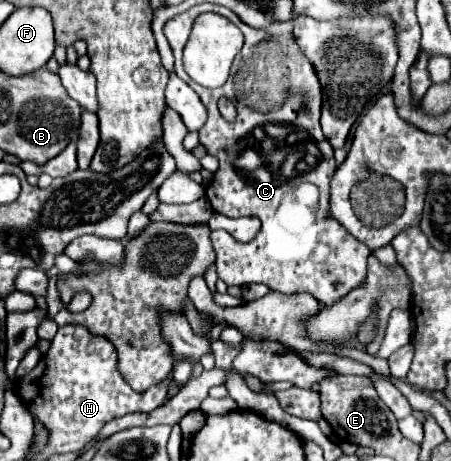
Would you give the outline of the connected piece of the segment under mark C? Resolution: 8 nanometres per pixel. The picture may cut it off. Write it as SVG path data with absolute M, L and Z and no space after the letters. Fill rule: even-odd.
M240 23L238 27L240 27L240 31L244 33L244 47L242 47L242 51L236 55L236 59L234 59L234 63L232 63L230 77L228 77L228 81L226 81L224 87L220 87L220 89L206 89L206 87L200 87L198 83L192 83L192 79L188 79L188 73L182 69L182 59L176 59L176 75L178 75L182 81L186 81L186 83L198 93L198 97L202 99L202 103L204 103L206 109L208 109L208 121L206 121L206 125L200 129L200 143L206 147L208 155L214 155L214 157L218 159L218 163L220 163L220 167L218 167L218 171L214 173L214 179L212 179L212 183L210 183L210 187L212 187L212 191L214 191L214 199L212 199L214 211L218 211L218 213L232 218L254 215L260 217L260 221L262 221L260 233L258 233L252 241L248 241L248 243L236 241L230 233L224 230L211 232L210 239L213 248L216 249L218 277L220 277L228 287L230 287L230 285L242 287L242 285L248 285L248 283L264 283L264 285L270 287L272 291L278 291L278 293L284 293L284 295L310 293L312 297L316 297L316 301L318 301L320 305L334 305L336 301L340 301L340 297L346 297L352 289L360 287L360 285L366 281L366 259L368 259L368 255L370 255L370 249L368 249L362 241L358 241L356 237L352 237L338 221L332 221L332 217L328 217L328 179L332 177L332 173L334 173L334 169L336 169L336 161L334 161L334 151L332 151L332 147L328 145L328 141L326 141L326 137L324 137L324 133L322 133L322 129L320 129L322 87L320 87L320 81L318 81L316 69L314 69L314 65L304 57L304 53L300 53L300 49L298 49L298 45L296 45L296 41L294 41L294 37L292 37L292 27L290 27L290 25L278 23L278 25L276 25L276 31L274 31L274 25L270 25L270 27L266 27L266 29L260 29L260 31L250 29L250 27L244 25L244 23ZM220 97L228 97L228 99L234 101L234 105L238 107L238 121L228 123L226 119L222 119L222 115L218 113L218 107L216 107L216 103L218 103ZM246 151L252 151L252 153L256 155L256 163L260 163L260 167L240 167L240 165L238 165L238 159L240 159ZM300 183L312 183L312 185L318 187L318 191L320 191L318 209L314 209L312 205L304 205L304 203L300 201L300 199L302 199L302 197L298 195L298 185L300 185Z

